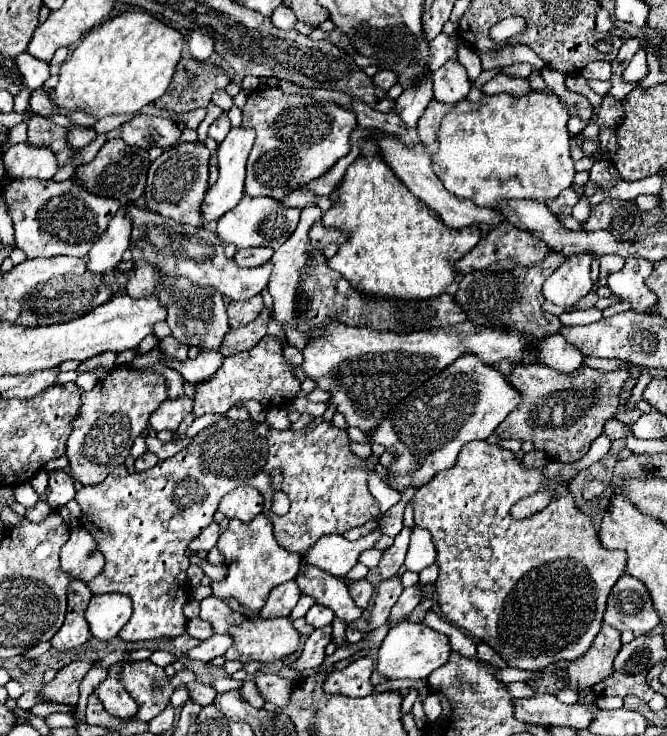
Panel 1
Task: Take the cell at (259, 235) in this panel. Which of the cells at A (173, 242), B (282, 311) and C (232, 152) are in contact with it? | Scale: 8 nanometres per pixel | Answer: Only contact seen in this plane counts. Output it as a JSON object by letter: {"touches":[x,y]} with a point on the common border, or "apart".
{"A":{"touches":[220,238]},"B":{"touches":[291,234]},"C":{"touches":[231,208]}}

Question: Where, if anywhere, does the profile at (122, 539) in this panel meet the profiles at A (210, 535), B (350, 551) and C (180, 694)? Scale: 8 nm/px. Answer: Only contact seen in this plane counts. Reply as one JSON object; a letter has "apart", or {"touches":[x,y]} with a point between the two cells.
{"A":{"touches":[200,533]},"B":{"touches":[318,539]},"C":"apart"}

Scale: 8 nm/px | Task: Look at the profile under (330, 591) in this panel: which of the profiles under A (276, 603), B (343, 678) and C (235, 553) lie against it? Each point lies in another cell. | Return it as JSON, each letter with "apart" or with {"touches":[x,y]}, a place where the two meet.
{"A":{"touches":[297,586]},"B":"apart","C":{"touches":[297,570]}}

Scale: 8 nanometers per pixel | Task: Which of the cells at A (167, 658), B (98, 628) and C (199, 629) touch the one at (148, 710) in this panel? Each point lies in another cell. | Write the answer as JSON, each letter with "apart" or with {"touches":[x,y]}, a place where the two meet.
{"A":{"touches":[157,664]},"B":"apart","C":"apart"}

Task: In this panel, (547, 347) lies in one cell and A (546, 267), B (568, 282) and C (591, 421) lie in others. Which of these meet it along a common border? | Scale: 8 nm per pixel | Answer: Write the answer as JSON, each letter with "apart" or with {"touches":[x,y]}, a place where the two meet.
{"A":{"touches":[548,335]},"B":"apart","C":{"touches":[558,370]}}

